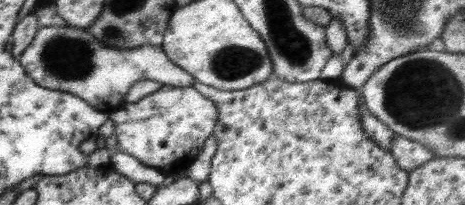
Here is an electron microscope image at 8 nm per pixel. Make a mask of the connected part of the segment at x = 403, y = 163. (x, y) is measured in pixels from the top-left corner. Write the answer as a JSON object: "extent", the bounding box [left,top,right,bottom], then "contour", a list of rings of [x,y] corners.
{"extent":[390,134,435,173],"contour":[[[397,134],[392,135],[390,153],[395,159],[397,167],[408,173],[435,157],[434,153],[428,147],[424,147],[422,143],[414,142]]]}

